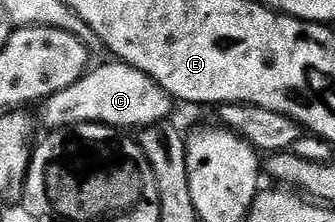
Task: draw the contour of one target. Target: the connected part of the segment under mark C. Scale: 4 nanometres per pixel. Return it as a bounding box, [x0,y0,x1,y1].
[42,60,173,131]

